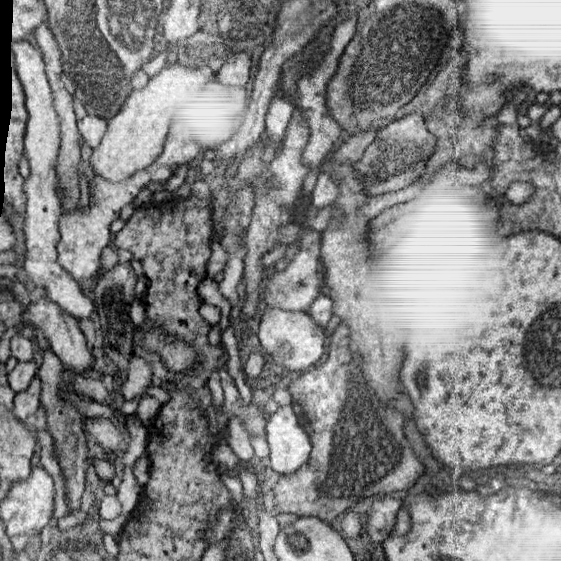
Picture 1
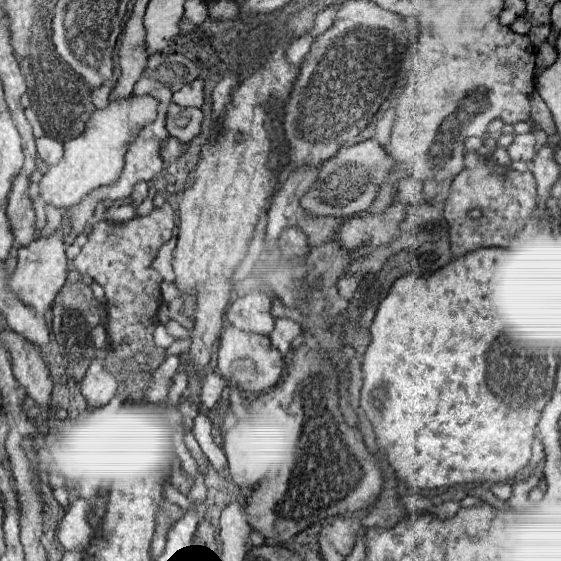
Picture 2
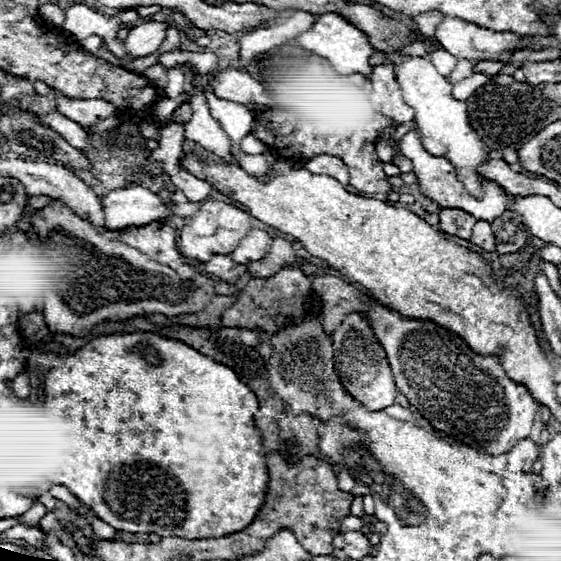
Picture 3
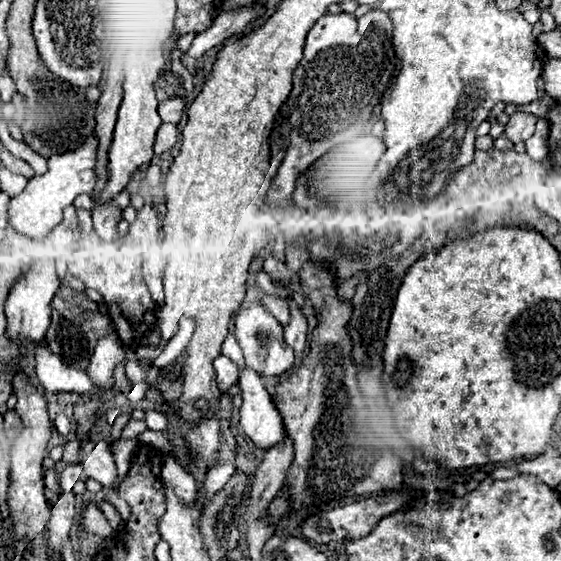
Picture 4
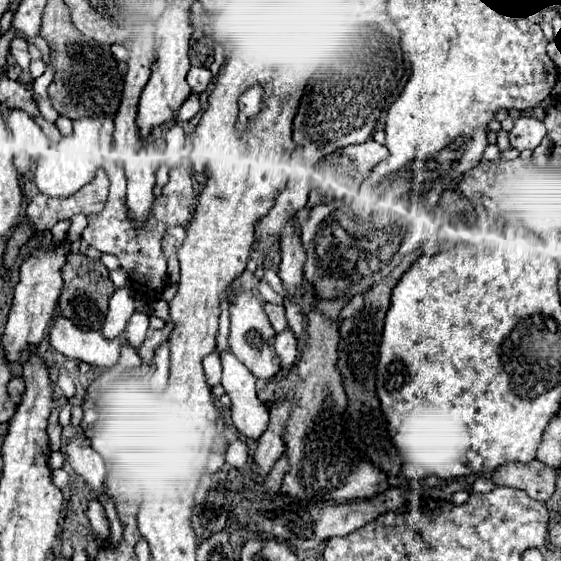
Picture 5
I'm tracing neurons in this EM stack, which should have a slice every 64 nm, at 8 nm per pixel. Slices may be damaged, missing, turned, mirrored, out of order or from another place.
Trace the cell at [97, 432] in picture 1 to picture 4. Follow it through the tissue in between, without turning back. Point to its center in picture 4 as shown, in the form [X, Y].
[96, 463]

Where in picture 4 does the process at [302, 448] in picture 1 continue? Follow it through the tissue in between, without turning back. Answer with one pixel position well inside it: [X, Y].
[261, 424]

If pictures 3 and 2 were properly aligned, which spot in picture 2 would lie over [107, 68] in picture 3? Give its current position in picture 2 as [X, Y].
[115, 500]

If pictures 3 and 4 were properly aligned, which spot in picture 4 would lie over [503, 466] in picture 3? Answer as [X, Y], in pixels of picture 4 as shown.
[410, 8]

